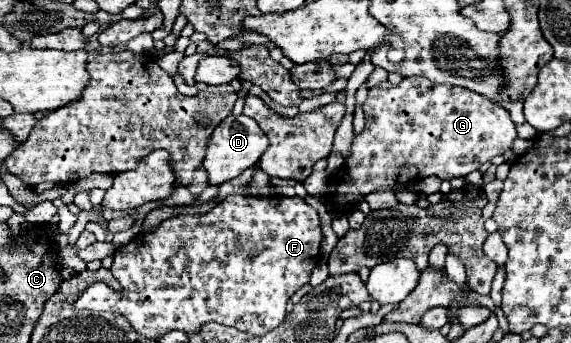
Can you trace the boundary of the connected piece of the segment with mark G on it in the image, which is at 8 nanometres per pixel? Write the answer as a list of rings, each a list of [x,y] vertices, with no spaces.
[[[407,77],[399,85],[381,83],[371,87],[363,109],[367,119],[365,129],[353,137],[351,153],[345,159],[345,167],[329,177],[329,189],[325,193],[325,201],[329,201],[331,205],[335,199],[339,213],[353,211],[357,203],[361,203],[369,193],[401,191],[401,187],[397,189],[395,183],[406,186],[412,181],[431,175],[437,175],[439,179],[467,177],[471,171],[479,169],[481,163],[491,161],[495,155],[503,155],[517,137],[515,125],[511,123],[511,117],[503,107],[463,87],[431,85],[423,77]]]

